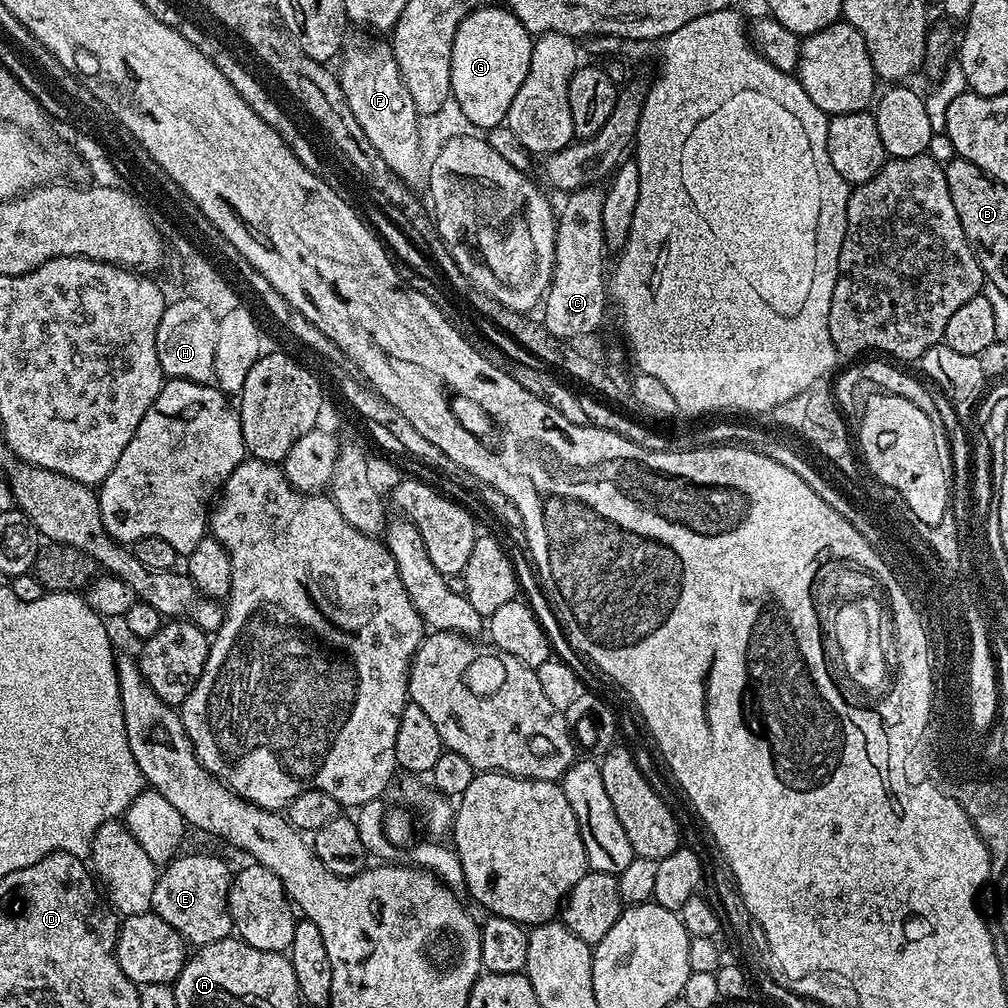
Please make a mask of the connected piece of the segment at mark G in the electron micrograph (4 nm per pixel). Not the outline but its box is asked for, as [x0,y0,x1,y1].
[450,6,533,130]

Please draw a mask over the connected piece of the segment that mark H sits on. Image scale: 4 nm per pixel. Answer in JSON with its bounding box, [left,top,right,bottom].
[155,296,217,383]

